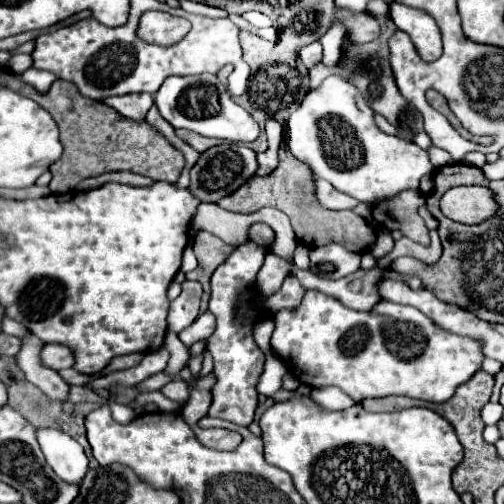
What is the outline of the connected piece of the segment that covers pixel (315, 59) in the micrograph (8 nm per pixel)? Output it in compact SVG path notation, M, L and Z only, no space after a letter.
M313 42L313 44L305 46L305 48L299 52L299 56L301 56L301 60L303 60L303 64L305 64L307 68L313 68L313 66L319 64L321 58L323 58L321 42Z

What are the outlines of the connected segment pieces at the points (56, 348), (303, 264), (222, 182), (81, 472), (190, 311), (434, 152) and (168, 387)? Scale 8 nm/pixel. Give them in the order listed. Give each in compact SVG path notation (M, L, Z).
M47 344L41 350L41 362L47 368L53 368L53 370L59 372L63 368L71 368L73 356L71 356L71 350L69 348L63 348L61 344Z
M298 243L294 251L293 263L298 269L308 269L310 264L309 247L305 246L302 243Z
M223 142L219 146L205 150L199 156L199 160L189 172L191 178L189 192L201 202L217 202L239 190L251 176L255 176L255 170L257 170L257 158L251 148L247 148L241 142Z
M37 428L35 436L55 474L67 482L79 484L87 472L87 456L83 448L57 428Z
M193 280L183 282L181 294L170 303L167 316L168 330L180 333L193 324L193 320L198 317L201 292L203 288L199 282Z
M431 146L431 148L429 148L428 154L435 169L455 163L448 152L435 146Z
M182 379L171 380L169 384L165 384L161 388L161 392L169 398L169 400L177 400L177 402L185 402L189 398L189 386Z

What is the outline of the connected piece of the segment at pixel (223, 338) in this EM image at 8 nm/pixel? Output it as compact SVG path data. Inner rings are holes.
M245 242L237 246L231 256L211 276L211 300L209 300L209 312L217 320L215 332L207 338L207 350L213 358L213 376L215 384L211 388L213 404L209 408L209 414L239 426L249 426L253 422L253 414L257 408L257 390L255 384L259 380L259 374L263 372L265 354L255 344L251 336L251 326L259 318L261 310L275 314L279 308L297 308L305 288L299 284L295 274L289 274L277 294L271 298L261 298L255 292L255 276L259 268L263 266L265 248L255 242Z

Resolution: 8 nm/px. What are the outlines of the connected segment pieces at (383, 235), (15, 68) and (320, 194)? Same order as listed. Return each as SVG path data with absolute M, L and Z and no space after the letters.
M379 228L377 232L377 242L371 244L371 248L367 250L375 260L387 256L389 252L393 250L393 238L391 238L391 232L387 228Z
M13 54L5 66L7 66L13 74L15 74L15 72L21 74L21 72L25 72L27 68L31 68L31 56L29 56L29 54Z
M315 178L315 196L319 204L331 210L351 210L355 204L359 204L355 198L335 190L333 184L329 184L327 180L319 180L319 178Z

